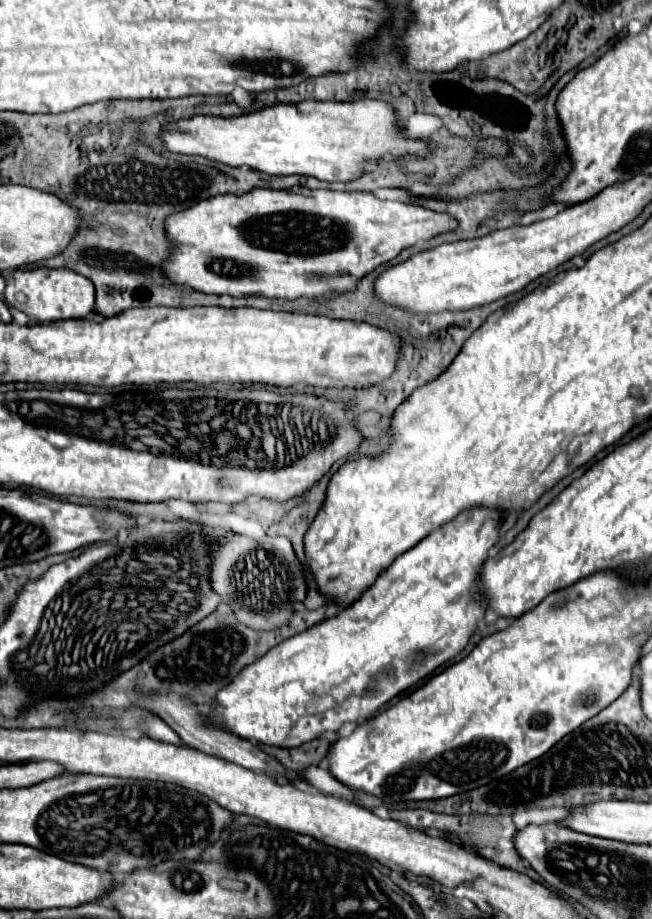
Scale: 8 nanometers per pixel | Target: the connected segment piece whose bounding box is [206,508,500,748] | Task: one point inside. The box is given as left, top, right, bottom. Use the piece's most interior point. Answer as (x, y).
(421, 612)

